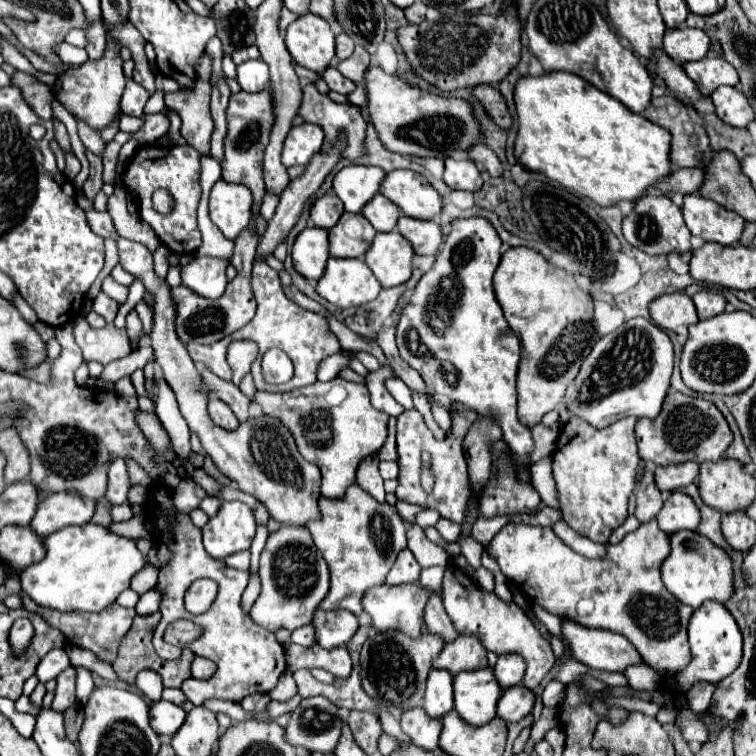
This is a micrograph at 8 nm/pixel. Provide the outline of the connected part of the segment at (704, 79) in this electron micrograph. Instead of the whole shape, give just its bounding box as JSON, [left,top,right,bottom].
[683,57,739,95]

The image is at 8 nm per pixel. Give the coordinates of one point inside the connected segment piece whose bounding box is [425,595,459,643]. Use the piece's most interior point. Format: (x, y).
(436, 619)

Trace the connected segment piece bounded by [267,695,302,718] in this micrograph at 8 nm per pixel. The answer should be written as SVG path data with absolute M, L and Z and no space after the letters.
M296 695L286 702L270 701L267 706L267 712L271 717L277 718L285 714L287 711L294 710L299 705L301 700L302 698L299 695Z

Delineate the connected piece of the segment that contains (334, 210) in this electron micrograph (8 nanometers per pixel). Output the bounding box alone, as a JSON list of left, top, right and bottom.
[309,193,343,229]

